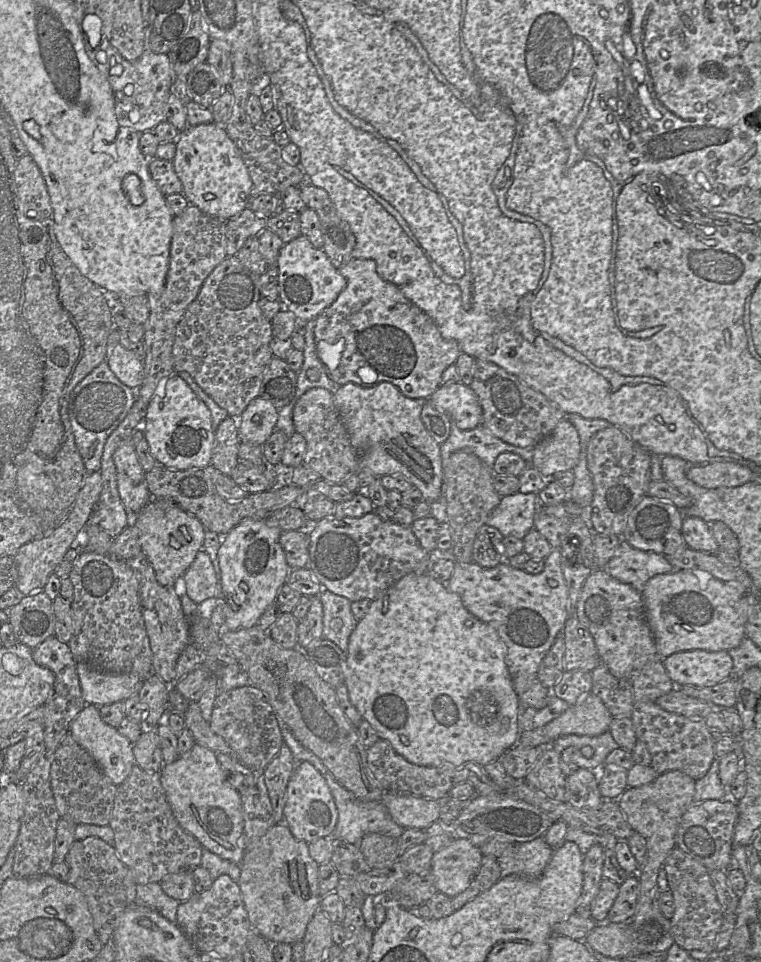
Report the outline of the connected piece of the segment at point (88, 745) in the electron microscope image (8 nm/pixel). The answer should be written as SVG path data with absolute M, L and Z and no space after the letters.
M86 704L72 721L70 733L73 739L90 753L103 773L115 785L119 786L129 776L135 764L133 744L116 728L109 726L101 719L97 706Z

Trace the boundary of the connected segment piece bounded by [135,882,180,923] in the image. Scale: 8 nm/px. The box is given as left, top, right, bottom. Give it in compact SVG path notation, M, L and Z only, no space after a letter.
M160 883L137 884L135 903L156 910L172 923L177 922L177 909L180 902L168 896Z

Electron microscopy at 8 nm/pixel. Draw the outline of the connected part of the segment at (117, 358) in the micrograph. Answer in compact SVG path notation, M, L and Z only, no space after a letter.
M117 343L107 363L116 377L127 387L138 389L144 378L144 363L138 356Z

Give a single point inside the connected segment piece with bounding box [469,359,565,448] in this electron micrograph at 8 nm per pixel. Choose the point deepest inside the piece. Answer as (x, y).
(515, 413)

